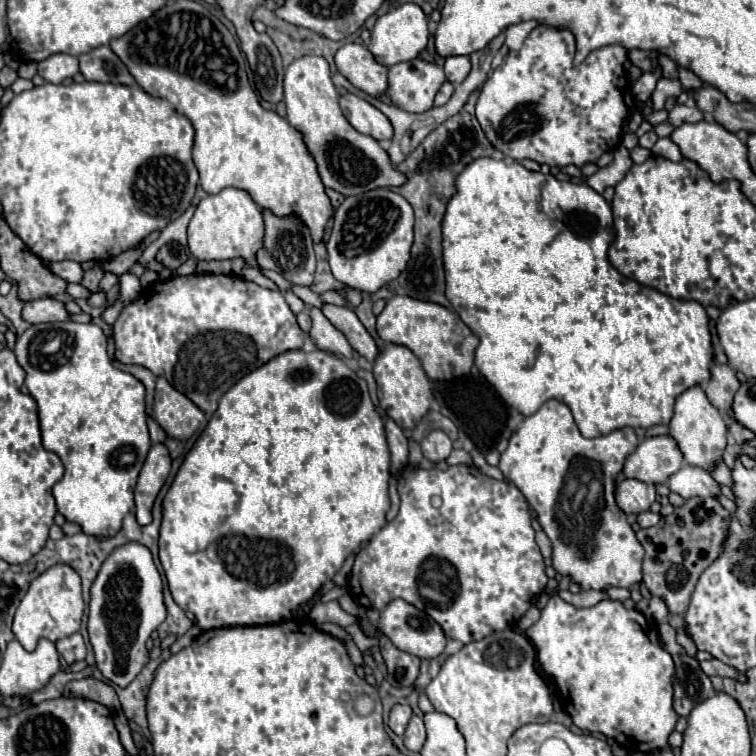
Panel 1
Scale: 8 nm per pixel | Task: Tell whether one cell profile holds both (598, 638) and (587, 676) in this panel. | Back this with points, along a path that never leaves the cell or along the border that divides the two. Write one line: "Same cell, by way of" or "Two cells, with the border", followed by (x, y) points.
Same cell, by way of (603, 664)

